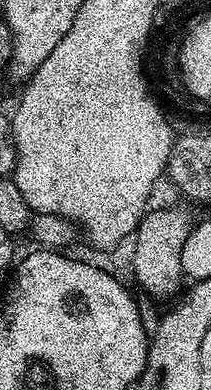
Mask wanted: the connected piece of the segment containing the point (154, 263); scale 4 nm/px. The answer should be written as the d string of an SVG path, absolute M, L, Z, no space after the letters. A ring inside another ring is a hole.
M154 210L145 213L136 227L134 241L131 243L132 274L136 277L137 284L150 297L172 300L181 293L186 282L182 268L182 244L186 244L190 221L188 222L187 216L180 210Z

